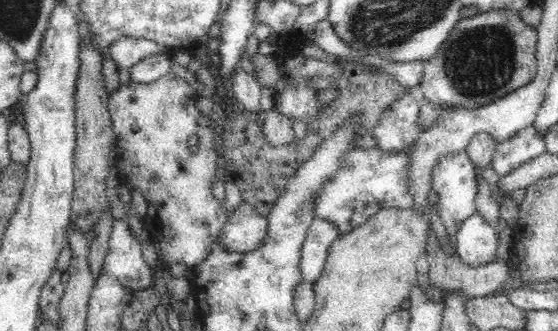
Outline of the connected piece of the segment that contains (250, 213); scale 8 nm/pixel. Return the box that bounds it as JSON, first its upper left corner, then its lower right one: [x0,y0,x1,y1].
[218,200,267,252]

